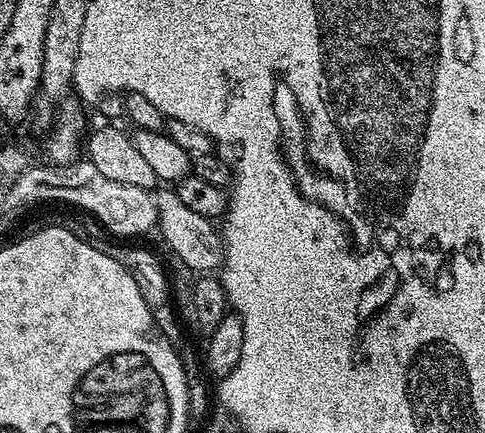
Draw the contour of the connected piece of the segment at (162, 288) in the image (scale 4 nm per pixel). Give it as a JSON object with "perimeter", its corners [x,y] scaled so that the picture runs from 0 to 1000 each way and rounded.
{"perimeter":[[[142,499],[130,508],[132,524],[148,531],[167,554],[212,577],[212,587],[221,587],[221,596],[237,596],[237,605],[245,605],[245,614],[254,614],[262,624],[262,633],[270,633],[270,642],[278,642],[278,661],[287,661],[287,679],[295,679],[295,697],[303,697],[303,716],[311,716],[311,734],[322,744],[326,762],[348,785],[371,788],[377,751],[361,718],[361,693],[353,674],[348,684],[348,647],[340,640],[340,619],[332,612],[330,596],[299,573],[280,573],[274,566],[280,561],[252,559],[247,552],[235,550],[214,527],[194,522],[181,506],[159,499]]]}

